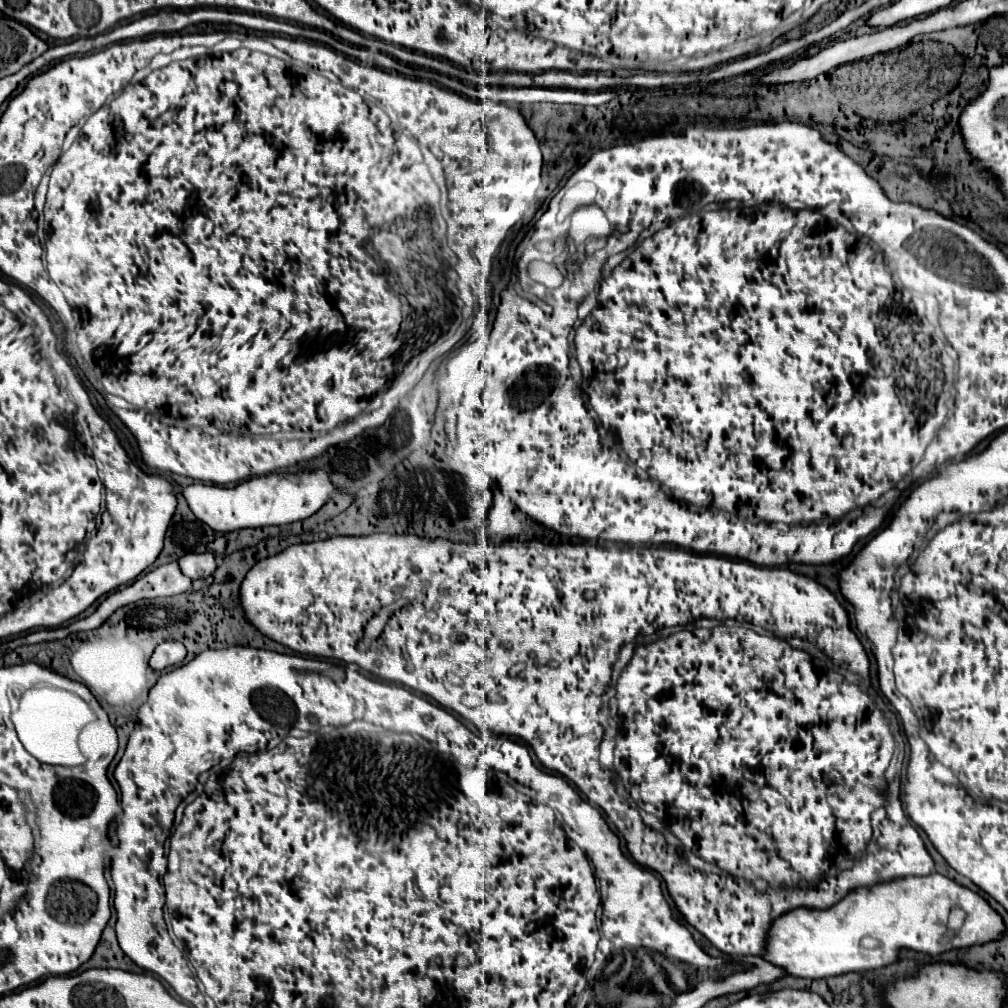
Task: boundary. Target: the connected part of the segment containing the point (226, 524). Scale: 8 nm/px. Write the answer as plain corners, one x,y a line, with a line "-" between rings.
298,472
298,474
268,474
244,480
236,486
192,484
184,488
184,498
192,514
218,532
232,532
240,528
280,526
312,516
334,492
334,486
324,472

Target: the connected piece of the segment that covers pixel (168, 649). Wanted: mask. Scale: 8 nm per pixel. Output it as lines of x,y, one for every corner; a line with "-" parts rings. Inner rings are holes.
162,642
152,658
150,658
150,666
154,670
166,670
166,668
172,668
176,664
182,664
186,658
186,646
180,644
180,642

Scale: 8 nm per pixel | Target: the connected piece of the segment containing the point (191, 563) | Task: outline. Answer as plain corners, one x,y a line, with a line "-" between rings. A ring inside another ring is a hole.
204,552
204,554
186,554
178,560
182,572
196,580
196,578
208,578
214,570
216,570
216,556
212,552

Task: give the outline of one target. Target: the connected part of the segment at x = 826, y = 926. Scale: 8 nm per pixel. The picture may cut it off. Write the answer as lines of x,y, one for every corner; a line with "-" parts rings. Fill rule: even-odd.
934,872
924,878
908,876
870,888
858,888
826,910
790,910
774,920
772,930
782,932
782,936
772,936
770,932
764,958
782,966
792,976
824,978
884,968
898,962
902,950
938,956
946,950
940,938
946,932
946,918
952,906
960,906
966,912
964,926
952,940
952,948
986,944
1004,936
1006,926
1002,916
982,896

